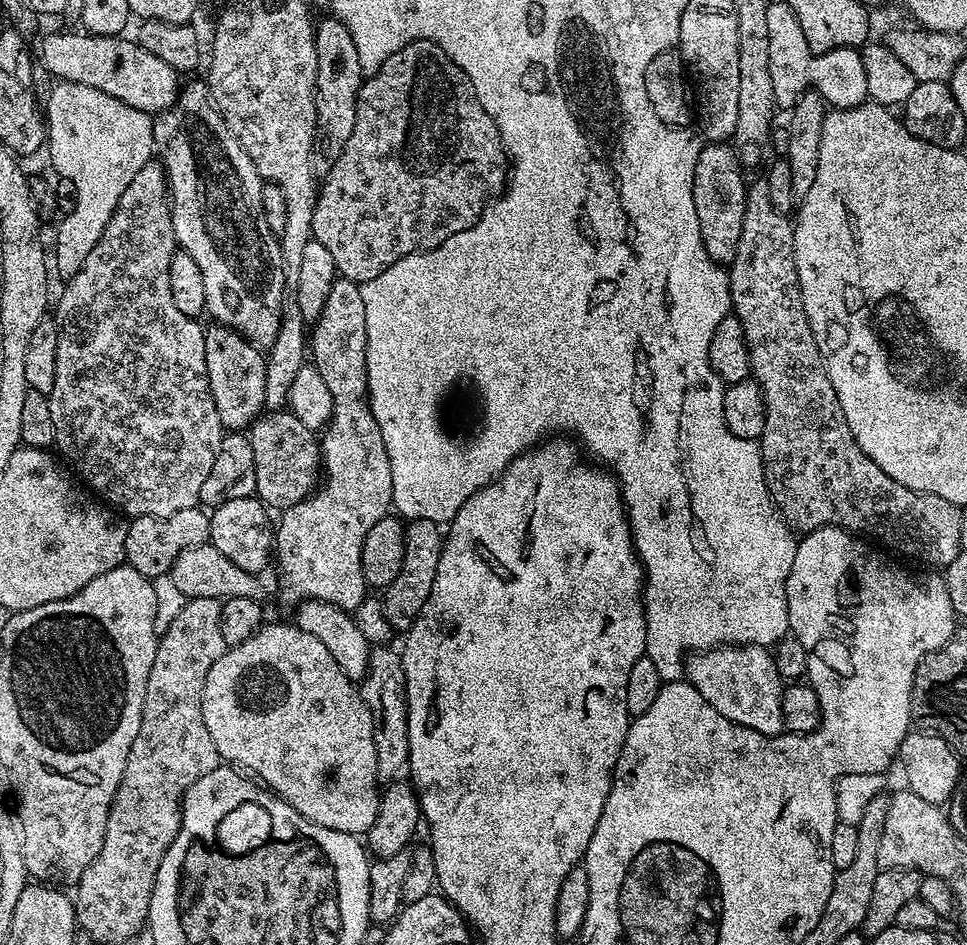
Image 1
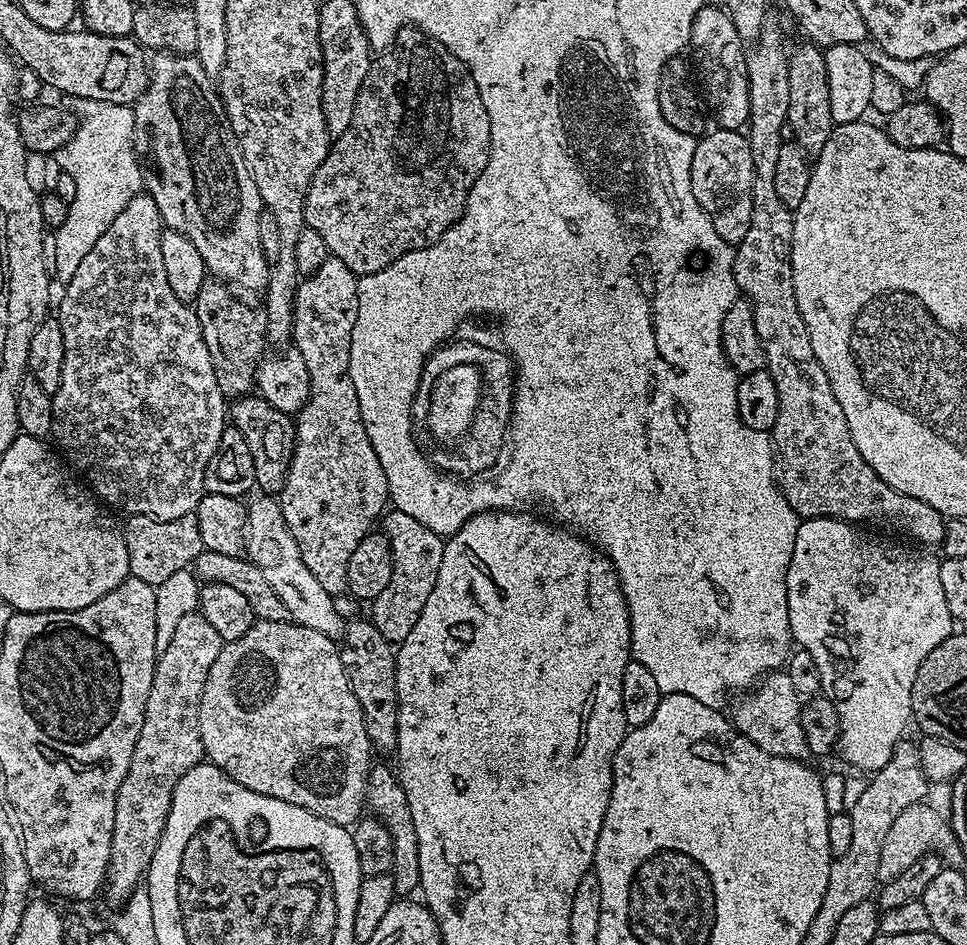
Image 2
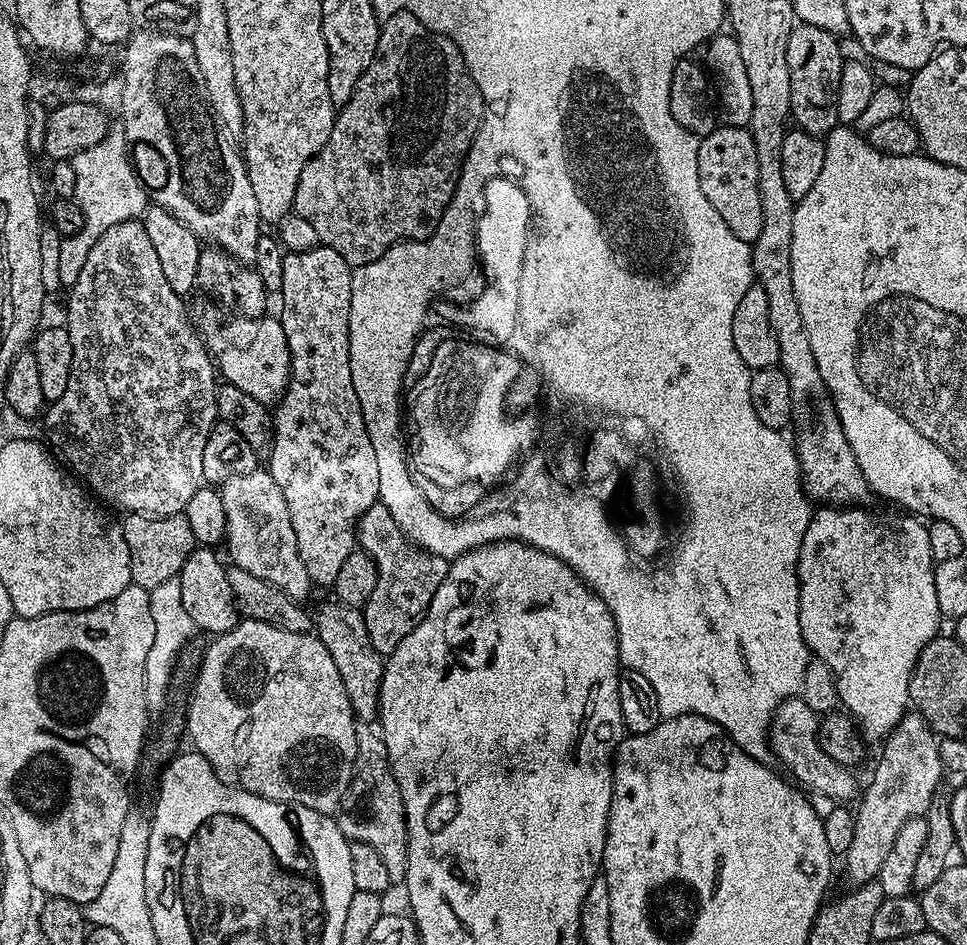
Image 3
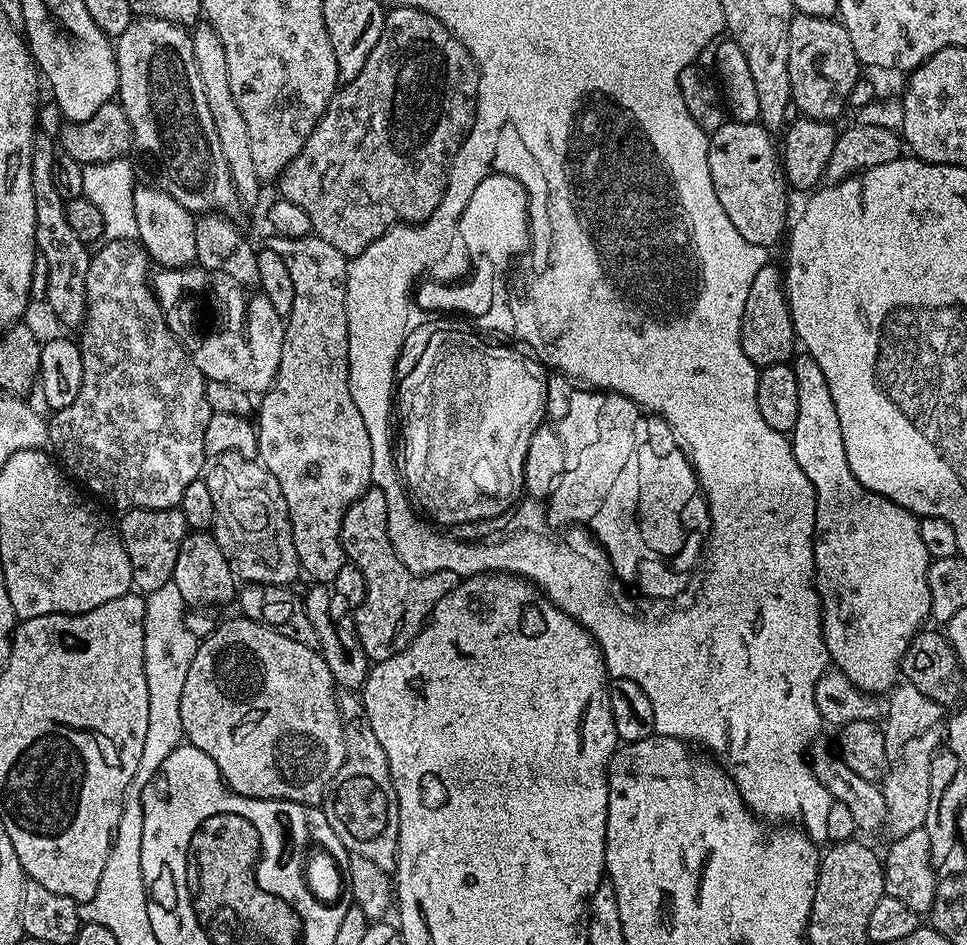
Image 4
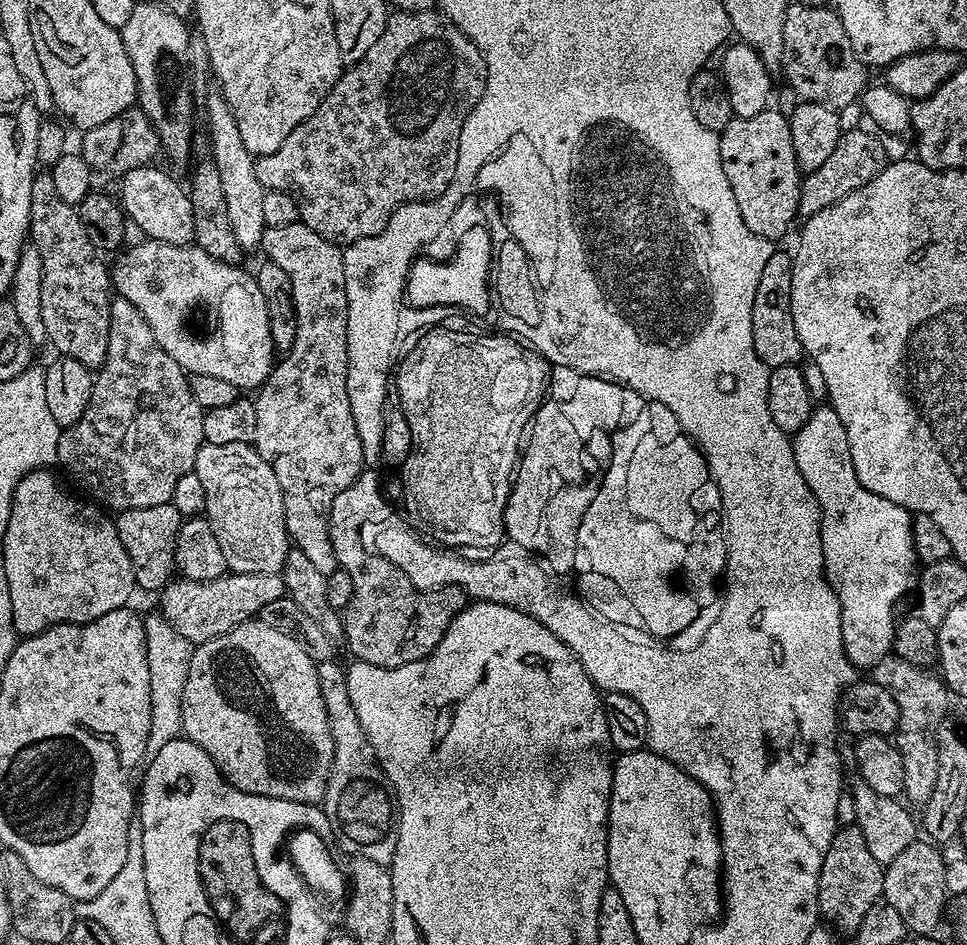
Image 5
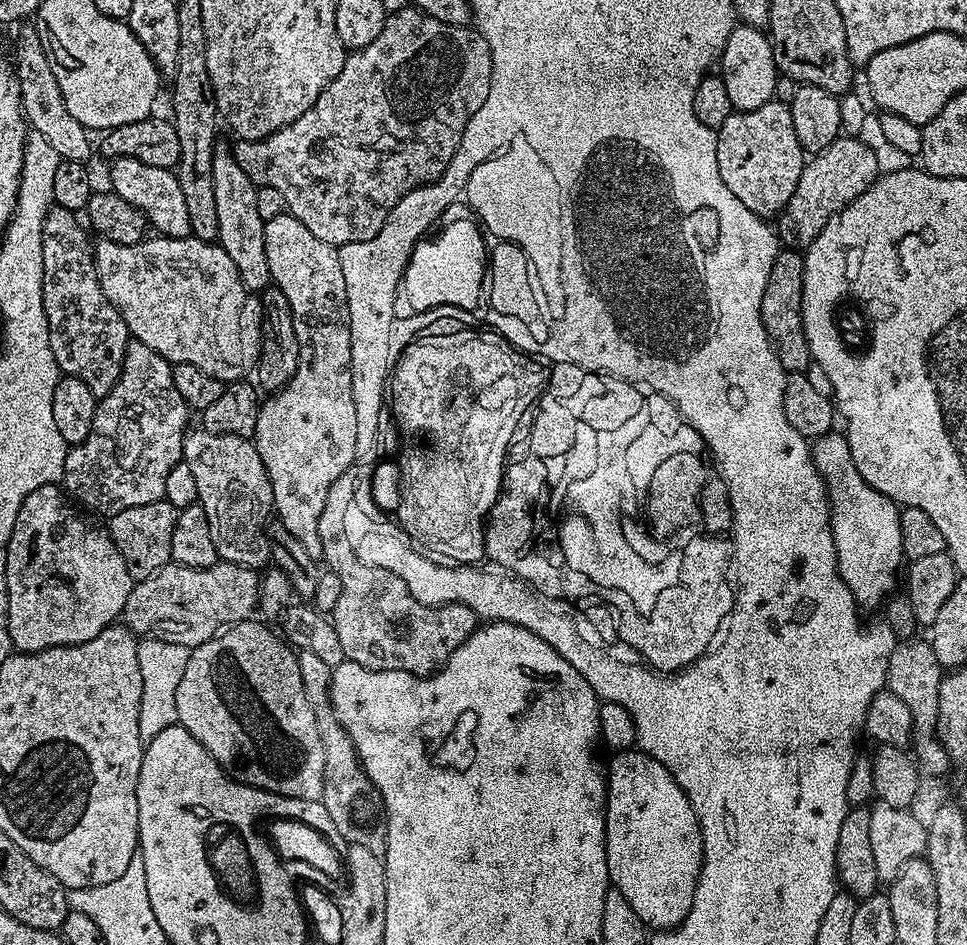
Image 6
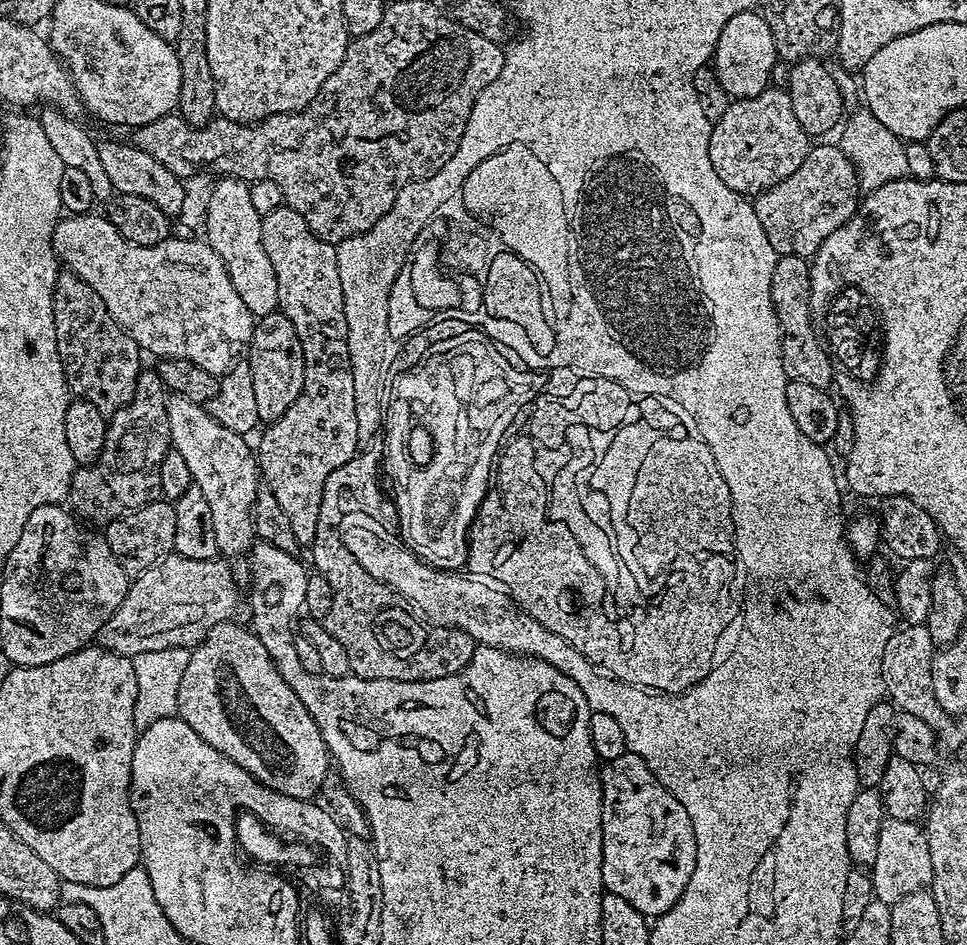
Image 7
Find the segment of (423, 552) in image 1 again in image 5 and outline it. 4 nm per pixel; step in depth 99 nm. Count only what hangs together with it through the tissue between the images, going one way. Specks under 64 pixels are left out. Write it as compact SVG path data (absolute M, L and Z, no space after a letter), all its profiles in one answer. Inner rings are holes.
M365 470L353 484L342 490L342 494L338 494L338 498L334 498L328 519L330 542L334 546L339 571L350 574L350 582L354 582L354 594L342 609L343 643L348 643L356 660L383 668L406 666L406 662L418 662L429 656L446 634L450 622L470 600L468 593L458 586L421 592L402 570L398 570L398 566L394 566L394 562L386 562L386 558L373 554L369 545L368 548L364 545L360 527L375 520L387 521L391 512L392 508L380 489L379 474L376 470Z

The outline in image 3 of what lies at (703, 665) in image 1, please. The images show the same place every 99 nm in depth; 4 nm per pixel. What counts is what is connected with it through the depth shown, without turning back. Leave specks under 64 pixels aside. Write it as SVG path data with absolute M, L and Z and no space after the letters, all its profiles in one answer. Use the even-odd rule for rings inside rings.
M799 695L788 697L776 707L772 725L768 727L768 747L771 755L777 756L793 772L791 775L809 793L825 796L833 802L855 801L858 796L855 776L857 773L851 768L834 762L834 758L830 758L830 754L826 754L826 750L822 750L822 746L818 742L820 722L821 717L814 710L810 710L810 706L806 706L806 702L800 699Z

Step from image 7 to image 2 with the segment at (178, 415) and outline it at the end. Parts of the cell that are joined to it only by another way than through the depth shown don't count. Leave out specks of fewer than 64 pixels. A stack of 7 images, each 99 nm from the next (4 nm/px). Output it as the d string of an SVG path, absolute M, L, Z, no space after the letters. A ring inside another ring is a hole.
M268 494L257 497L253 504L247 505L248 524L244 528L247 559L251 560L254 566L258 566L258 570L262 570L262 575L266 582L270 582L274 594L282 598L282 606L286 606L291 623L310 626L310 630L318 630L333 638L343 637L346 621L334 610L331 594L322 590L318 578L314 578L314 574L310 574L310 569L306 567L306 562L302 562L298 542L294 542L294 534L290 534L286 526L279 499Z

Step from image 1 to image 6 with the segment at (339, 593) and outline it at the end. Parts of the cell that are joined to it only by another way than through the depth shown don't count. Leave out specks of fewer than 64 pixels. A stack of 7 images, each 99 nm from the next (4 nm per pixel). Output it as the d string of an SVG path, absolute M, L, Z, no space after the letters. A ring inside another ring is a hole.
M291 214L264 221L266 262L271 283L286 294L294 318L294 334L298 334L298 370L286 386L273 392L260 405L254 443L262 458L272 491L275 519L310 554L319 561L323 557L322 538L318 534L318 518L326 506L330 486L342 478L346 469L357 463L354 442L358 442L358 417L354 415L352 385L352 351L350 350L350 314L346 302L346 278L342 278L342 262L337 245L314 238L306 226Z

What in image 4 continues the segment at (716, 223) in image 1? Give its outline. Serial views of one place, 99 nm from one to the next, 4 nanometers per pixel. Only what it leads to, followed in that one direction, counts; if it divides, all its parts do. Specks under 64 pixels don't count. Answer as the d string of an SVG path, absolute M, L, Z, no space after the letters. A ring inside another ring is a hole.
M725 122L716 132L711 133L708 137L708 157L710 158L710 179L714 182L714 194L718 194L718 202L722 202L722 210L726 210L726 214L730 218L730 222L734 222L734 226L738 229L738 234L742 234L742 238L746 238L746 242L754 242L754 246L762 246L771 249L772 244L776 244L785 239L786 229L790 224L790 216L788 220L788 195L790 189L784 179L781 161L778 159L778 144L774 141L773 133L769 132L763 124L757 122L754 124L738 124L735 122Z

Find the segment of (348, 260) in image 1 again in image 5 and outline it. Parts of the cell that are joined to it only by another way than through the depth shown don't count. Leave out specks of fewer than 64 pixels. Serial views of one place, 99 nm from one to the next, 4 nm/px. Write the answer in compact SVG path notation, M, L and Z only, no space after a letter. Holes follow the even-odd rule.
M393 11L388 17L388 26L382 38L378 38L378 42L374 42L374 46L366 50L358 63L340 73L339 82L332 88L332 93L321 102L318 110L314 110L314 114L310 114L310 118L306 118L306 122L302 122L302 126L298 126L298 130L294 130L294 134L290 134L290 138L286 138L282 146L278 146L278 150L274 150L274 154L255 157L258 182L262 182L266 190L290 194L300 211L299 223L334 245L347 246L356 240L376 236L386 226L386 222L390 222L394 210L401 204L413 204L416 200L435 200L444 193L446 186L450 186L458 162L458 142L462 126L482 98L487 77L488 71L478 46L474 46L474 42L470 42L470 38L466 38L466 34L458 30L458 26L444 19L439 11Z

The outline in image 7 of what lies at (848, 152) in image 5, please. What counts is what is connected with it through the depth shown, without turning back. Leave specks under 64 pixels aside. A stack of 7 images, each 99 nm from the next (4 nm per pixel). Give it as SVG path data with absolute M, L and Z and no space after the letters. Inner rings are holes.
M820 142L817 146L809 147L806 154L806 162L802 162L802 166L798 166L798 170L794 170L794 174L790 174L786 178L782 178L782 182L778 182L774 187L767 188L766 191L755 197L754 207L758 214L758 222L762 222L762 230L766 230L766 238L770 238L770 246L774 246L777 257L782 256L802 256L811 258L815 256L816 251L822 246L822 242L826 242L826 238L830 238L830 234L834 234L834 230L838 230L838 226L842 226L854 213L862 199L862 189L860 179L856 176L856 167L850 162L850 158L846 158L846 154L835 143L824 144L828 142Z

